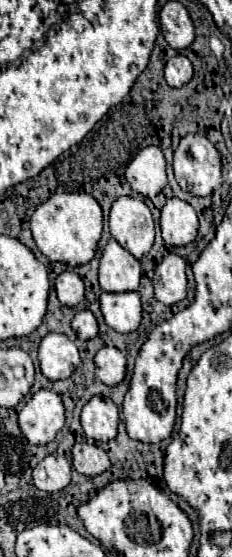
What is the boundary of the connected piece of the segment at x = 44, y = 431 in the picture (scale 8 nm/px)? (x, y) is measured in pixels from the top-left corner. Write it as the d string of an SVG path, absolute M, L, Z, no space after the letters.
M39 390L19 412L19 428L29 444L43 446L55 440L65 424L61 396L49 390Z

